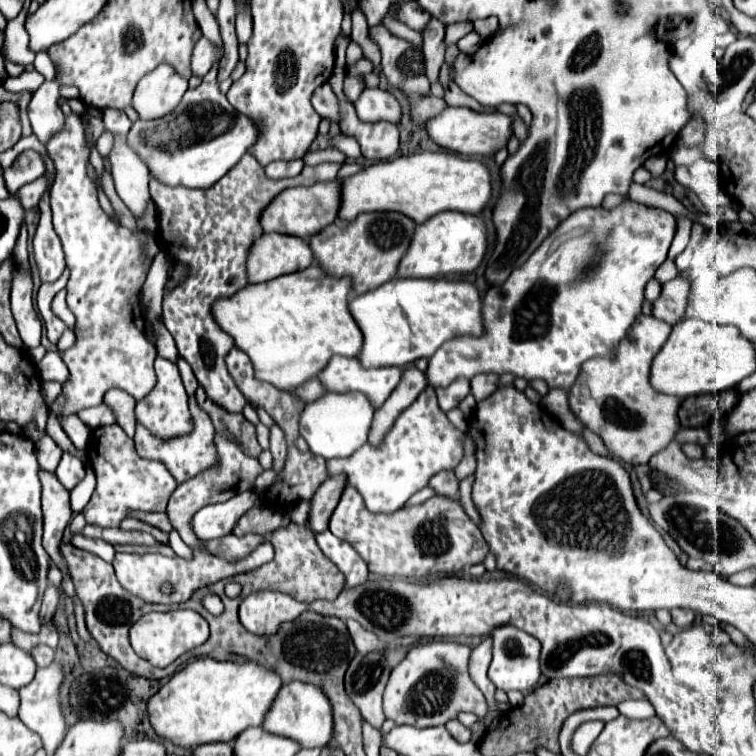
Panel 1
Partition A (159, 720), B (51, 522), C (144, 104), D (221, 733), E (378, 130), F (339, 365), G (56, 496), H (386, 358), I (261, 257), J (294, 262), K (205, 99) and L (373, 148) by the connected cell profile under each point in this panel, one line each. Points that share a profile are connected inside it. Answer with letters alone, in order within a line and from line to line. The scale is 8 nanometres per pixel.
A D
B G
C
E L
F
H
I J
K

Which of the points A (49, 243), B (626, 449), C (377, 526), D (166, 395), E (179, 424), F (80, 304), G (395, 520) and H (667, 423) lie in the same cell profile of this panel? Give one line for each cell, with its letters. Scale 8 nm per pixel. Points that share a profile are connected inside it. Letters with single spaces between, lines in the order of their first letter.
A
B H
C G
D E
F

